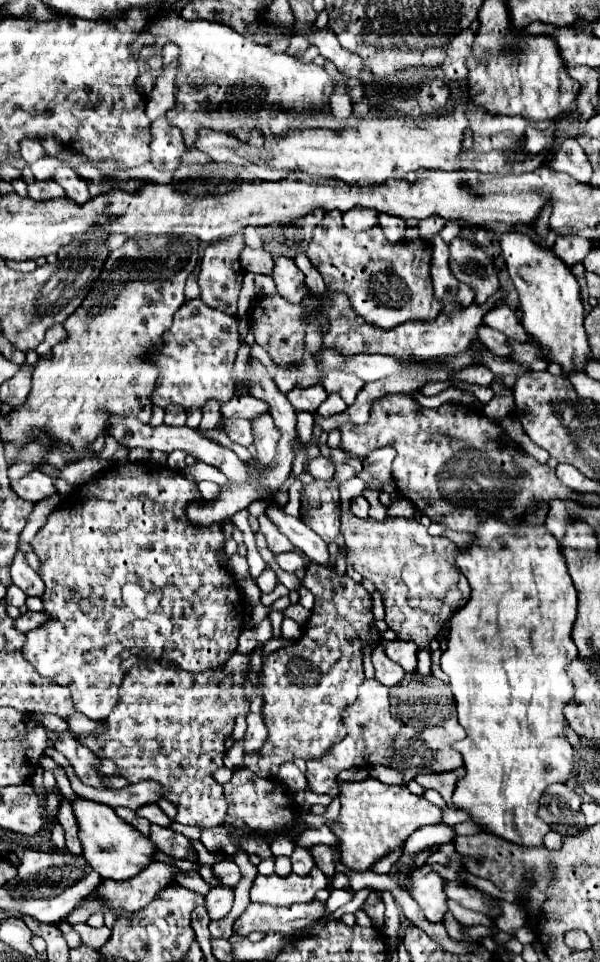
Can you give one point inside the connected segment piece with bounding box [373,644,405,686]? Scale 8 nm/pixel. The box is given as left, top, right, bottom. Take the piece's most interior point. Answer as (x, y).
(389, 673)

